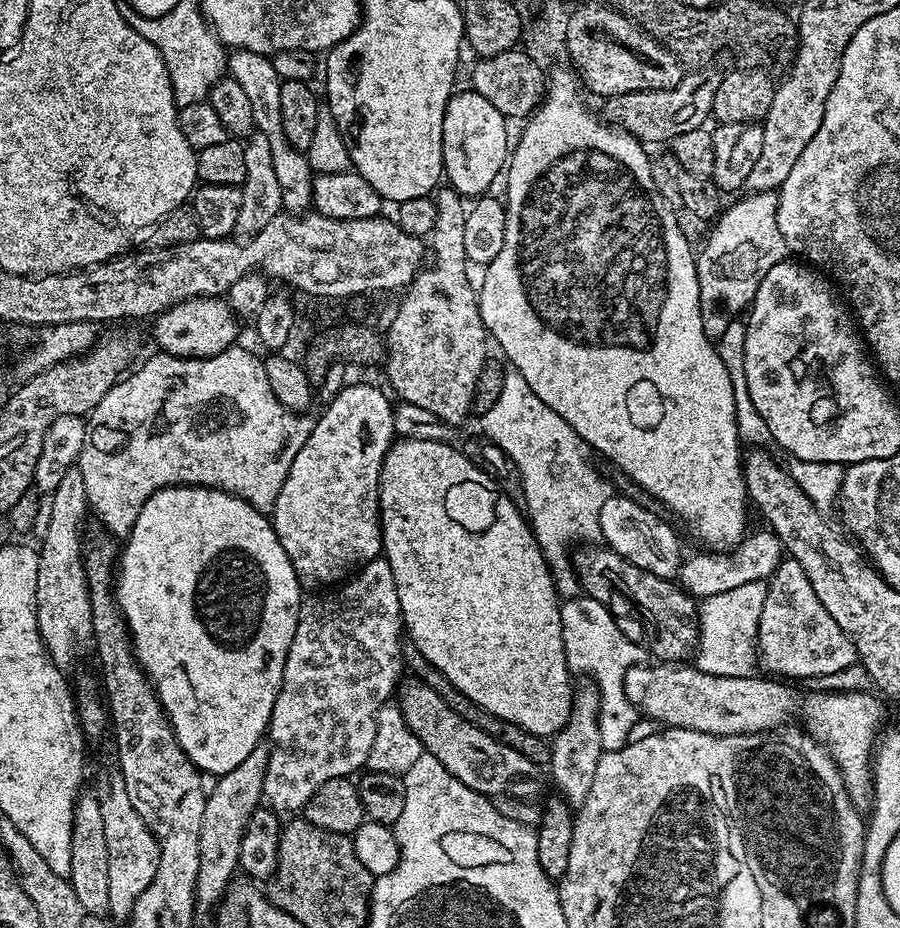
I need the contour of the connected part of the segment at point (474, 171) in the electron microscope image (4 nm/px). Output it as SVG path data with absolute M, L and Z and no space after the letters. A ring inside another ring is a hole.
M471 90L453 91L442 118L442 154L444 155L444 176L447 183L464 198L477 198L485 195L496 180L496 175L505 171L510 159L510 140L508 144L509 121L482 94Z

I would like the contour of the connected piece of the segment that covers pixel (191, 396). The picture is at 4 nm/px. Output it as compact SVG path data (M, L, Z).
M240 346L230 347L217 356L204 359L157 355L150 357L144 365L141 363L131 374L125 375L119 384L114 385L108 391L106 398L102 398L102 402L98 402L96 409L87 417L88 437L82 446L78 467L82 474L82 482L86 482L86 494L91 511L100 515L101 522L109 528L105 529L113 537L127 538L132 533L132 527L142 506L154 493L163 488L170 488L174 484L195 484L206 488L221 488L222 491L229 492L232 496L250 502L250 506L254 506L260 512L267 513L275 506L278 490L282 490L282 482L286 482L286 474L290 474L290 466L294 466L294 458L298 454L298 450L302 450L302 446L310 434L314 423L313 417L308 414L290 412L284 408L282 402L278 402L278 398L274 398L274 390L270 390L263 359Z

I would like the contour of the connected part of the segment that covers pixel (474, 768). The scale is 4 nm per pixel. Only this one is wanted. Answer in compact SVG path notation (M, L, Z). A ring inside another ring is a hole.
M415 678L407 680L405 679L398 688L398 703L406 718L406 724L410 726L410 730L414 730L414 734L420 745L424 747L425 753L438 758L438 762L442 766L446 766L446 770L450 774L454 774L454 778L458 782L462 782L464 787L489 798L493 796L513 796L519 800L532 800L543 790L544 780L540 777L541 765L530 762L530 758L518 754L518 750L510 750L510 746L490 738L490 734L478 730L478 726L466 722L466 718L462 718L462 714L450 710L450 706L446 706L444 699L423 680Z

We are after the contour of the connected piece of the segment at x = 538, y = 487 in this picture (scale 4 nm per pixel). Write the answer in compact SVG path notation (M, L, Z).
M505 371L502 394L498 394L498 402L494 402L494 406L490 406L490 410L486 410L486 414L479 417L478 423L484 427L483 435L493 440L512 459L514 466L518 466L524 487L522 504L526 509L526 519L531 524L538 546L546 558L548 568L552 571L552 580L556 583L557 593L564 598L574 595L575 592L579 593L580 581L570 559L570 552L568 556L568 547L576 543L576 545L592 546L601 539L602 506L612 497L614 488L604 481L603 474L588 461L590 449L584 443L583 437L576 433L570 422L566 422L566 418L554 414L554 410L550 410L550 406L546 406L546 402L542 402L542 398L534 394L534 390L530 390L526 378L522 378L520 372Z

